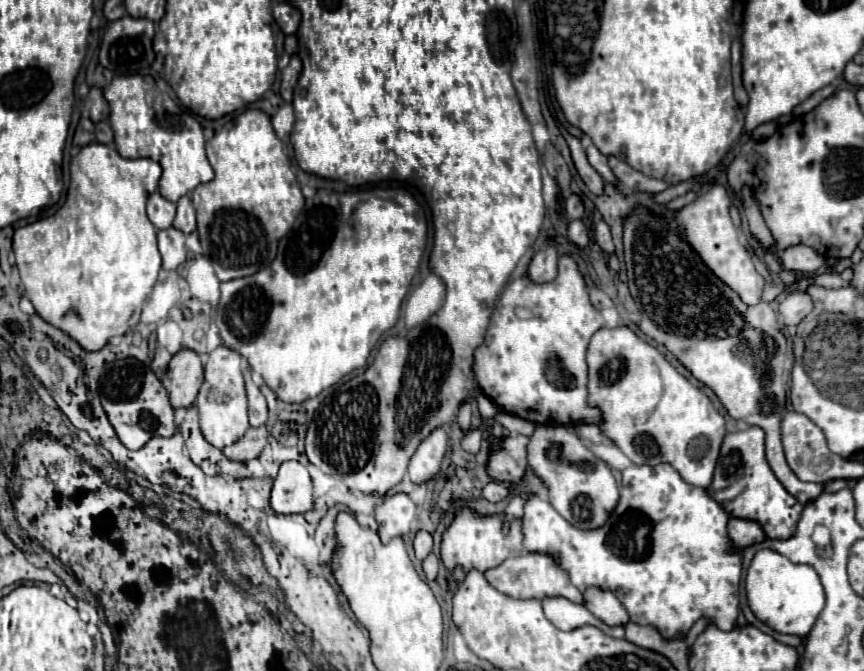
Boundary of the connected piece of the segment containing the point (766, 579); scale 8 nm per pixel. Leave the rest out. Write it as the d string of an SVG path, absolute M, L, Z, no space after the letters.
M759 550L751 560L745 578L747 600L753 614L781 634L797 634L805 638L817 620L817 614L823 610L825 592L819 582L817 572L807 564L793 564L783 554L773 550Z

